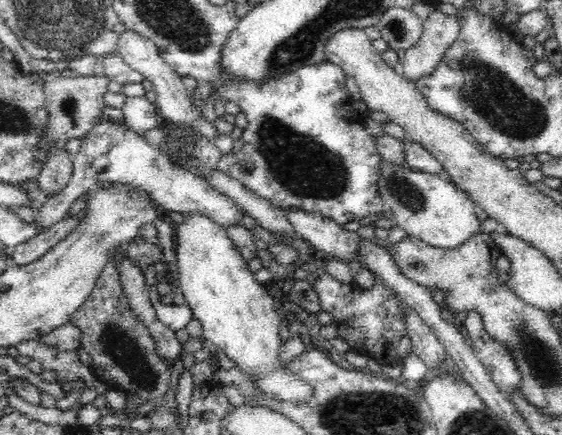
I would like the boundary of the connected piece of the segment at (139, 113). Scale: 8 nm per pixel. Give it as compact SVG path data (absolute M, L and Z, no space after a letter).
M127 96L121 108L124 116L124 125L132 129L138 136L143 135L161 125L157 108L145 96Z

